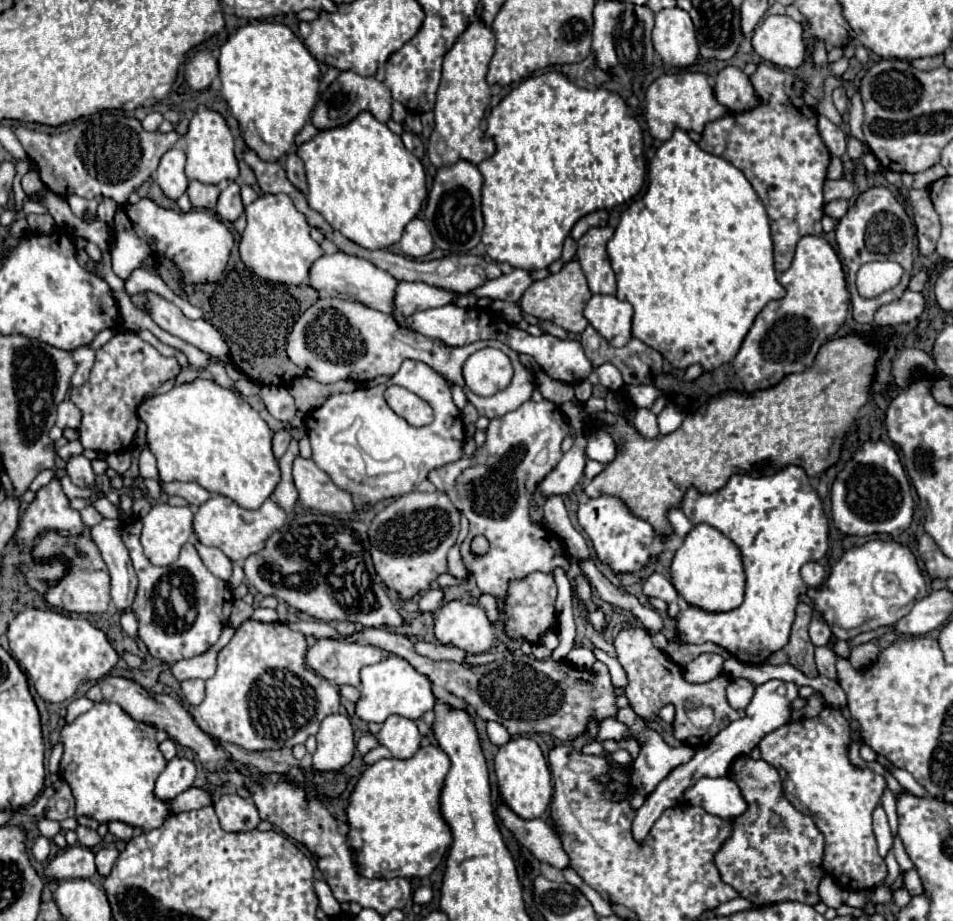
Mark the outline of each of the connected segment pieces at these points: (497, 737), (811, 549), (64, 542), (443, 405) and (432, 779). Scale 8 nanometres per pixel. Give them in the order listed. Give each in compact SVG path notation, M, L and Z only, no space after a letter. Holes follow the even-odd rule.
M489 721L487 723L487 733L489 733L489 739L491 739L493 745L505 745L511 739L509 731L497 721Z
M789 465L769 477L733 475L725 487L721 487L709 495L701 495L695 489L689 489L683 499L681 509L695 525L707 523L707 525L719 529L741 549L747 583L745 583L745 599L739 607L735 607L731 611L723 611L723 613L711 613L701 607L687 605L687 607L679 609L675 619L671 619L673 625L677 627L677 631L681 633L681 637L687 643L711 641L711 643L725 647L731 655L735 655L743 663L749 663L749 665L765 663L765 659L771 653L775 653L787 645L787 639L791 633L791 623L795 617L795 607L799 603L799 597L803 593L807 593L807 585L803 583L803 579L799 575L801 565L805 565L809 561L819 561L827 553L829 525L827 525L827 517L825 517L825 511L821 505L821 497L811 487L805 471L801 467Z
M47 535L47 539L39 539L39 547L35 547L39 555L55 555L55 551L63 551L63 555L71 555L71 575L59 583L59 587L51 587L45 593L45 601L49 605L55 605L63 611L71 613L105 613L111 603L111 593L109 593L109 575L107 575L107 565L101 559L99 549L95 543L87 537L81 535L79 539L55 539L55 535Z
M405 359L401 369L379 387L331 395L321 407L305 417L305 429L311 439L311 459L333 479L339 489L353 497L357 513L373 509L375 503L383 499L395 499L413 491L415 485L427 479L427 471L453 463L459 455L463 455L463 421L461 411L451 399L451 383L427 363L413 359ZM389 385L401 385L427 401L435 411L433 423L419 429L395 415L383 399L383 391ZM391 458L399 462L399 469L376 477L366 473L365 459L374 463L374 459ZM358 462L365 473L358 473Z
M437 745L419 747L411 759L381 759L367 767L361 775L355 791L351 793L347 817L349 817L349 843L353 847L359 873L373 877L425 877L443 859L453 837L451 829L441 815L441 789L445 775L451 767L447 753Z

